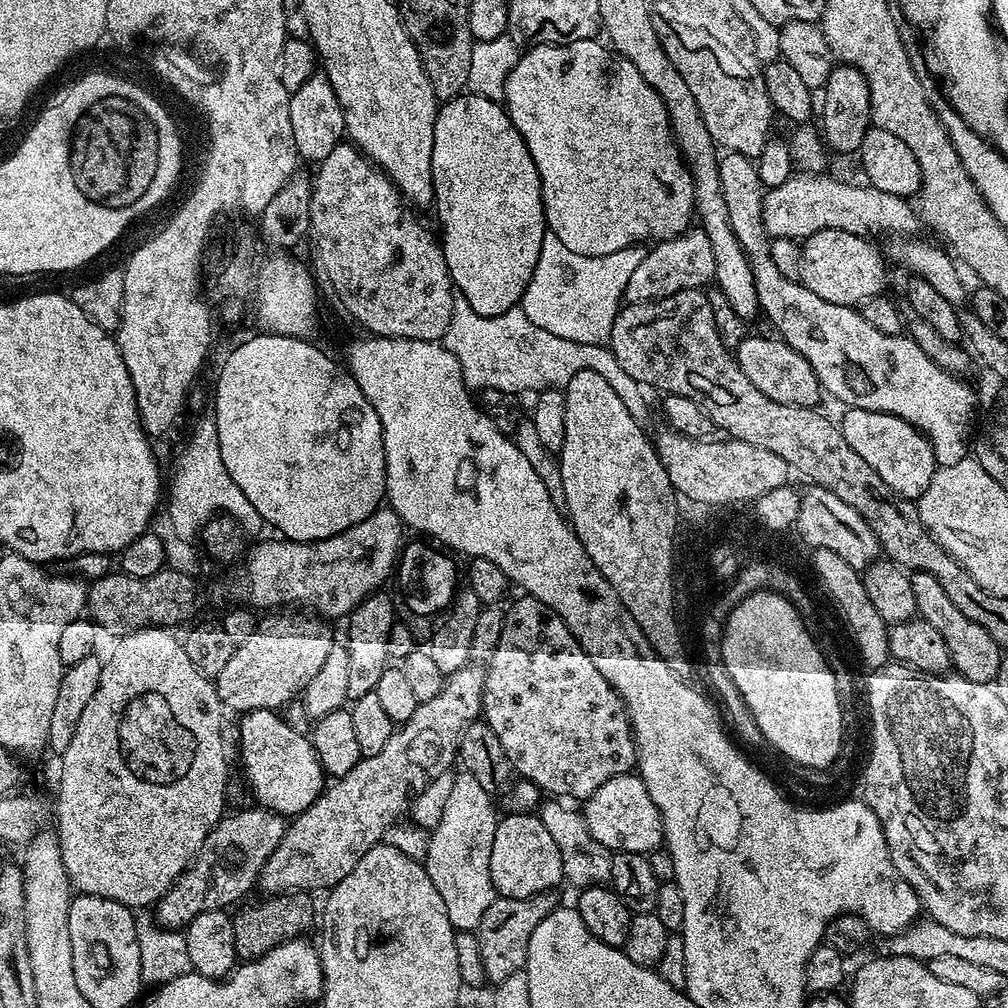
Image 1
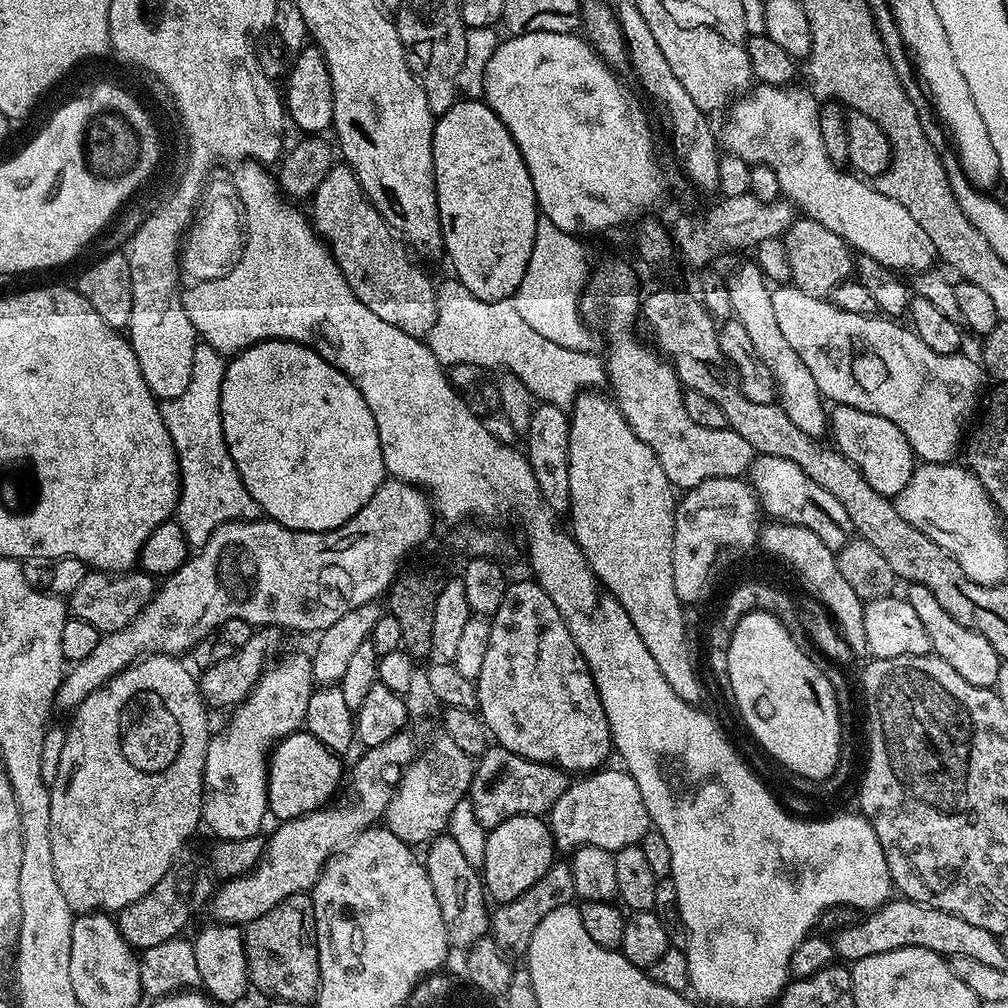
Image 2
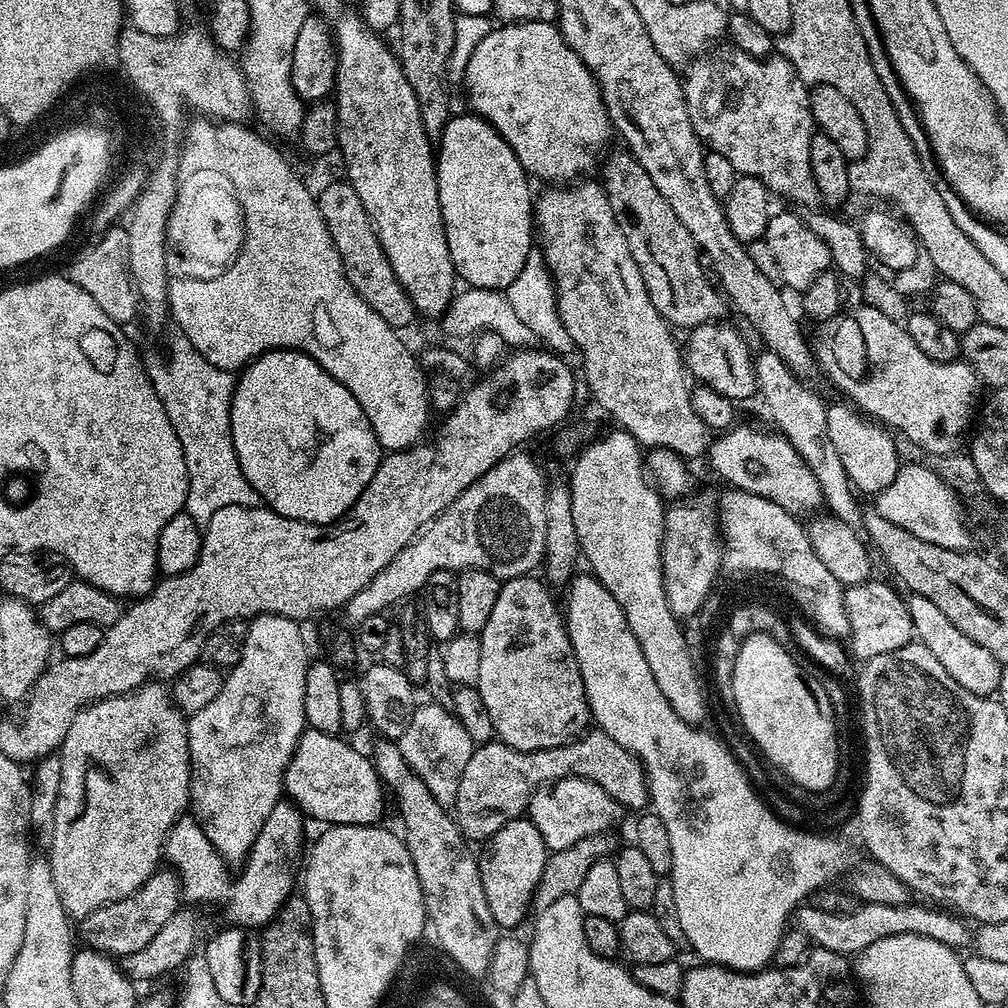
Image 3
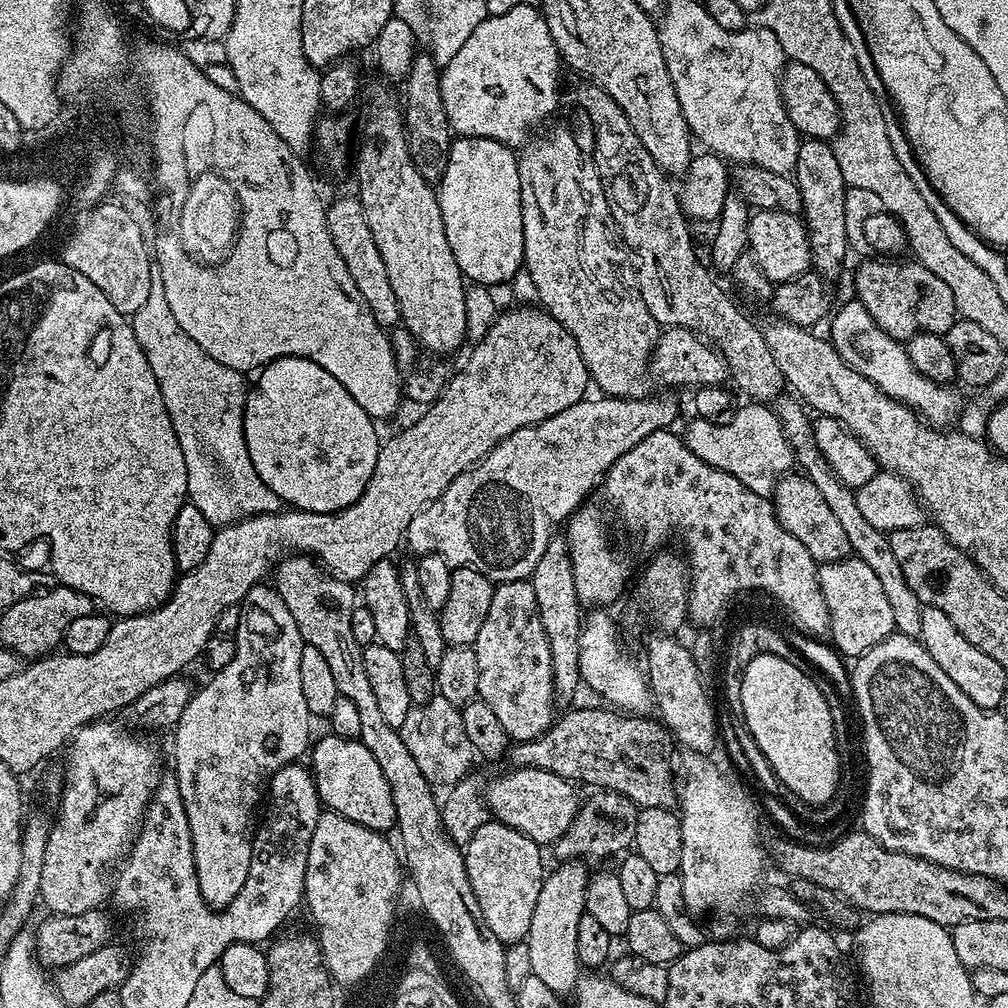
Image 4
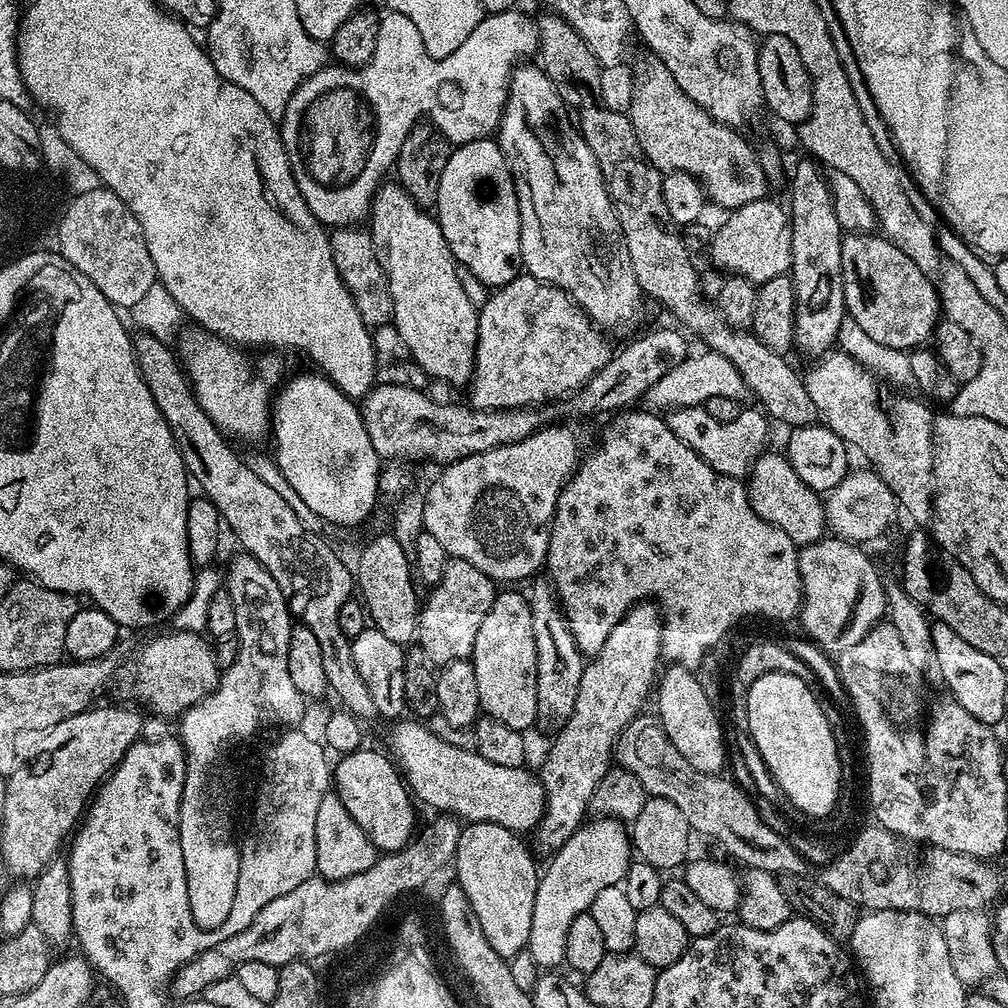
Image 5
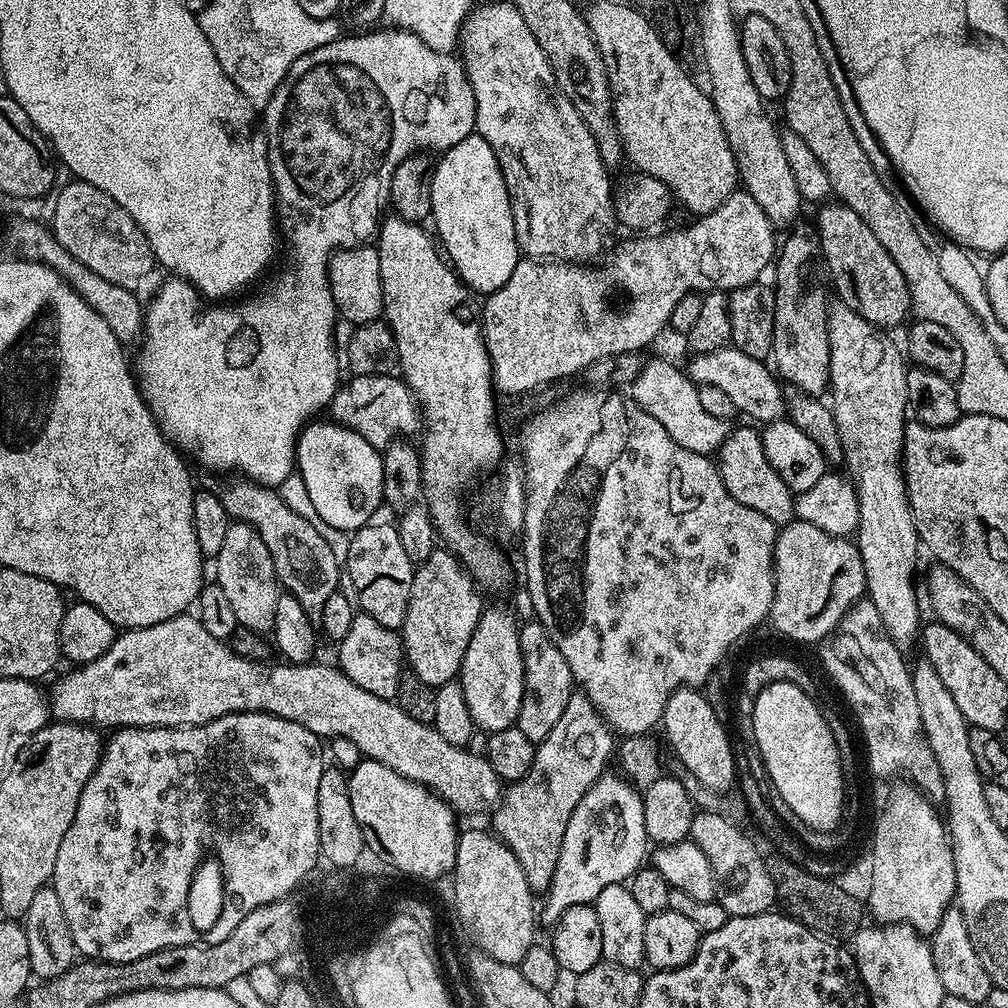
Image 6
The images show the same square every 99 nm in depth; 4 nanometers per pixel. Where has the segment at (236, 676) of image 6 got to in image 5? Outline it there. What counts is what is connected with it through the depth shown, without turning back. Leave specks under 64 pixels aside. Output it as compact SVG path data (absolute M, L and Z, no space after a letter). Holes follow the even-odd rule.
M171 631L142 645L129 658L128 665L121 672L119 669L118 680L120 676L121 694L137 700L132 702L145 704L150 711L157 712L160 716L179 718L202 697L210 695L216 689L222 670L216 664L215 651L201 633ZM400 718L391 725L392 733L388 736L388 748L391 759L402 773L402 779L410 789L411 795L437 813L451 814L464 822L494 822L506 826L517 834L531 833L536 823L544 816L544 787L535 775L528 773L527 767L511 768L498 766L471 747L451 744L432 732L427 723L416 718Z

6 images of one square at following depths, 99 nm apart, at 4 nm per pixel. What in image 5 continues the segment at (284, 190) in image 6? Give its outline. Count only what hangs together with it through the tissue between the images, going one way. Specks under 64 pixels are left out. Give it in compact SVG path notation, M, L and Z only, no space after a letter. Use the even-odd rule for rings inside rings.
M388 10L381 15L378 42L374 46L374 54L368 59L368 63L362 65L360 68L346 68L332 62L323 68L319 68L314 74L305 76L302 83L294 90L294 94L290 98L288 105L284 107L284 114L279 117L278 127L284 148L288 151L288 161L292 164L294 182L298 182L298 190L302 194L306 206L314 214L314 218L318 218L321 224L325 226L359 225L361 223L360 219L363 216L365 219L371 213L372 199L376 197L376 191L380 188L381 184L385 183L387 176L384 175L387 172L389 175L393 171L396 156L400 153L402 142L406 142L409 130L416 127L420 121L425 120L430 122L432 127L437 128L454 146L491 137L499 129L500 119L504 113L504 106L508 103L508 82L512 79L513 67L517 62L531 57L528 55L531 52L533 55L540 43L540 36L536 32L536 20L520 11L493 12L485 15L484 19L478 22L478 26L474 26L474 34L470 34L470 38L466 38L466 42L462 42L462 46L458 46L458 50L454 50L454 54L450 54L441 60L436 60L424 49L422 34L418 34L418 26L414 26L414 22L410 22L410 18L406 18L406 14ZM191 330L184 336L184 341L178 347L178 356L182 361L182 367L192 385L192 393L195 394L197 402L202 410L214 422L214 426L224 433L225 437L237 436L240 440L260 440L269 435L270 432L270 409L274 399L274 390L279 389L282 384L280 376L280 360L276 354L260 354L256 365L243 347L230 344L221 340L219 336L213 336L210 332L203 330Z

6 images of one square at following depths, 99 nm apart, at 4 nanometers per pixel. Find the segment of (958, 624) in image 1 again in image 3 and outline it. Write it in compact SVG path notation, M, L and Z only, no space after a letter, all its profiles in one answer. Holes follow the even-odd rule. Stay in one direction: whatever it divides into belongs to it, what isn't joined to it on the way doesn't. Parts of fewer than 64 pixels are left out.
M909 595L907 601L915 639L924 644L926 650L938 658L938 662L942 662L946 674L950 674L950 678L954 678L962 690L970 690L970 694L995 697L1002 678L1002 665L998 658L994 658L990 650L978 646L978 642L966 638L966 634L962 634L962 630L958 630L958 626L954 626L954 622L950 622L950 618L946 618L946 614L942 614L942 610L930 602L930 598Z

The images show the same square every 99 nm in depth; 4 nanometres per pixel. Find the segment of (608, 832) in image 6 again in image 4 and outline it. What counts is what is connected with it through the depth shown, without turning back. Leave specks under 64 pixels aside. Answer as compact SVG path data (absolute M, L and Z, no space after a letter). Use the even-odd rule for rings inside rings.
M564 862L547 873L542 886L542 894L538 894L538 906L534 906L534 918L530 918L530 930L528 931L527 943L530 946L530 966L533 976L542 978L550 990L558 994L565 994L580 980L582 966L578 962L578 922L584 911L584 899L590 879L589 873L584 873L583 863Z

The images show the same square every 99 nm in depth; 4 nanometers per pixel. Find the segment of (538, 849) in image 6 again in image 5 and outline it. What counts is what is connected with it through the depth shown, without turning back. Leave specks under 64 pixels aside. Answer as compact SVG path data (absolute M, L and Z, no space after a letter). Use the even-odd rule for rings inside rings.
M641 602L635 604L625 616L610 630L610 638L598 650L596 655L585 663L582 682L578 682L578 700L574 702L574 714L555 733L552 745L544 756L544 765L538 771L540 785L544 787L544 816L536 823L534 837L535 847L547 854L555 854L567 840L579 830L589 815L588 803L594 798L594 789L598 782L608 773L614 760L616 741L624 733L624 728L641 715L644 699L649 699L650 689L657 683L658 669L662 664L660 643L662 642L662 621L660 610L655 603Z

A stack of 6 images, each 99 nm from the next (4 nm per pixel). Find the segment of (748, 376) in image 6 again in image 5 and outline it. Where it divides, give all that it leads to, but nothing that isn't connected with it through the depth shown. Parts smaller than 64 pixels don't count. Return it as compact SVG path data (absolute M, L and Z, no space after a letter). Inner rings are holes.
M693 351L691 354L685 356L682 362L678 362L670 370L666 370L666 374L662 374L662 378L658 378L658 382L654 382L654 386L650 386L650 390L644 395L643 399L643 403L649 409L698 408L710 398L734 398L741 402L747 401L746 398L749 399L750 393L746 382L742 378L742 374L738 374L738 370L734 366L734 362L730 362L730 358L722 358L722 354L718 354L717 352L699 351Z

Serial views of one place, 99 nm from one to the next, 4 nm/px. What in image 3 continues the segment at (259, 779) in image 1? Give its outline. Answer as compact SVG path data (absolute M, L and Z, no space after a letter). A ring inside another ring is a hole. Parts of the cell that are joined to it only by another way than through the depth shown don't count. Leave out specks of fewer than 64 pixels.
M308 728L300 736L298 746L292 755L292 761L284 775L284 792L287 799L293 801L305 817L321 820L321 825L334 824L374 824L379 825L384 816L384 792L385 785L376 773L371 759L363 756L356 748L351 748L340 736L322 734L318 730Z

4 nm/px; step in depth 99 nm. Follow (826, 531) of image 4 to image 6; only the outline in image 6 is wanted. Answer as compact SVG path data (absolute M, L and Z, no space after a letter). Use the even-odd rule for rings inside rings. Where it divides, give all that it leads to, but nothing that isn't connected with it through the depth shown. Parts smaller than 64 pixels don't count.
M733 429L720 451L723 485L736 502L757 510L777 526L791 524L795 515L795 497L785 480L770 466L766 458L763 435L756 429Z

